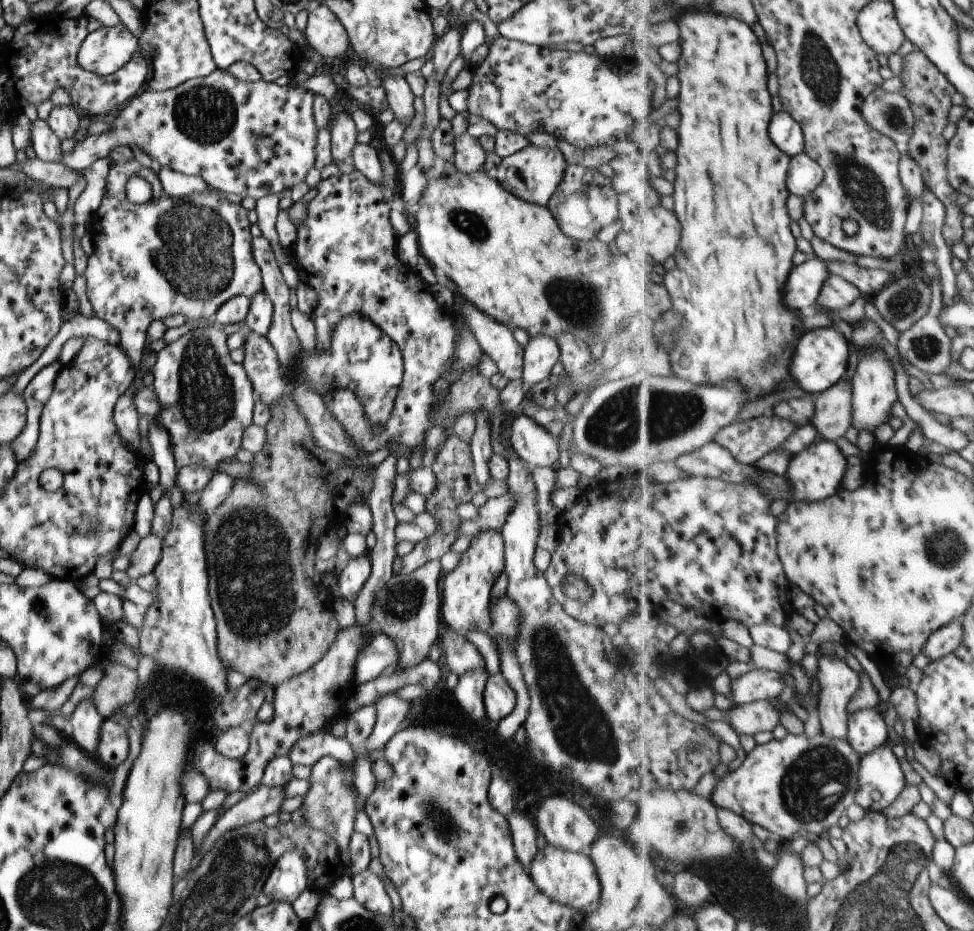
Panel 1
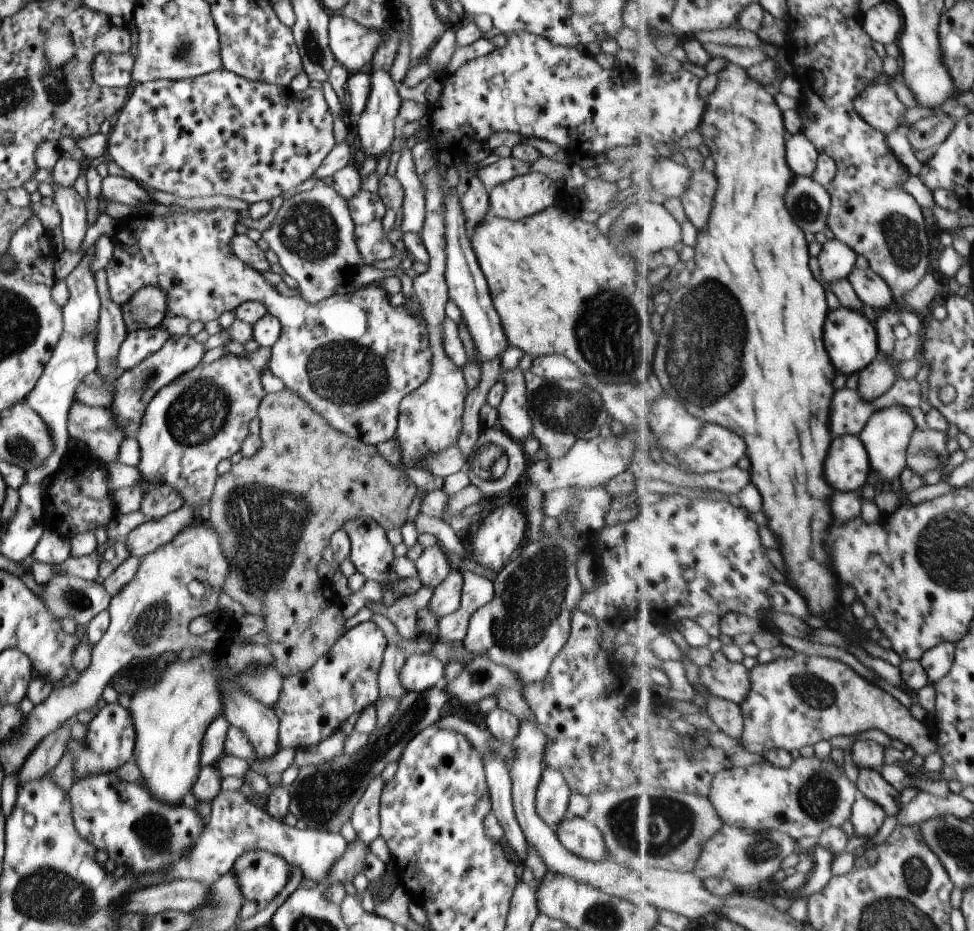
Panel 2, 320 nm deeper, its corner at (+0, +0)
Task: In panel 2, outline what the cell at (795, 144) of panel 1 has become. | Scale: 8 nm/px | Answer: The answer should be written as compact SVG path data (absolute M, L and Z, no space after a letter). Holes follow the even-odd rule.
M801 132L795 136L789 134L786 142L787 160L795 175L811 177L817 170L820 152Z

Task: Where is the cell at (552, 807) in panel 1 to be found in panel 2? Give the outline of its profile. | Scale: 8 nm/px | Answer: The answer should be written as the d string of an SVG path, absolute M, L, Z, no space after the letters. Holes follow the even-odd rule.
M543 766L535 791L534 807L537 816L552 830L565 818L569 795L563 775L558 770Z

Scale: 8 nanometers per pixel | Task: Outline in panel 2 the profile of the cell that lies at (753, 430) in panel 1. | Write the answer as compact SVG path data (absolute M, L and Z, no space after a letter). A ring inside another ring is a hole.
M707 423L697 443L676 455L680 468L704 475L732 467L747 454L748 446L738 433L724 426Z

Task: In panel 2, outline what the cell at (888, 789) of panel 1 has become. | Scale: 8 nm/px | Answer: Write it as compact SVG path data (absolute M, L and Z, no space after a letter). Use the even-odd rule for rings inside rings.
M859 794L851 818L855 834L868 840L873 838L887 820L887 816L888 812L879 803Z

